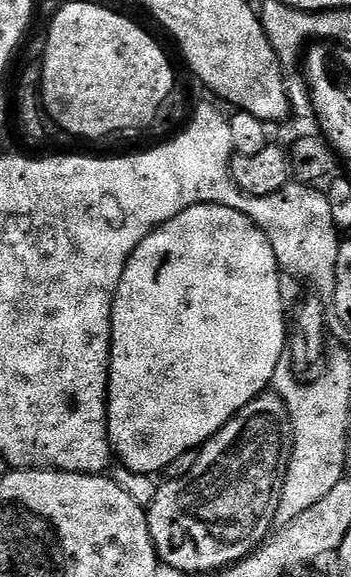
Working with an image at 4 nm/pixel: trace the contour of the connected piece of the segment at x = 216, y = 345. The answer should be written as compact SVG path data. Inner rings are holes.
M200 203L179 217L157 227L131 253L115 293L111 309L111 349L109 350L109 445L114 456L119 458L120 466L135 473L147 473L156 476L157 471L164 472L183 453L197 451L205 446L230 419L234 419L252 399L266 394L272 384L273 374L285 351L285 299L281 296L283 272L277 266L277 258L271 249L271 241L243 213L227 209L223 205Z

